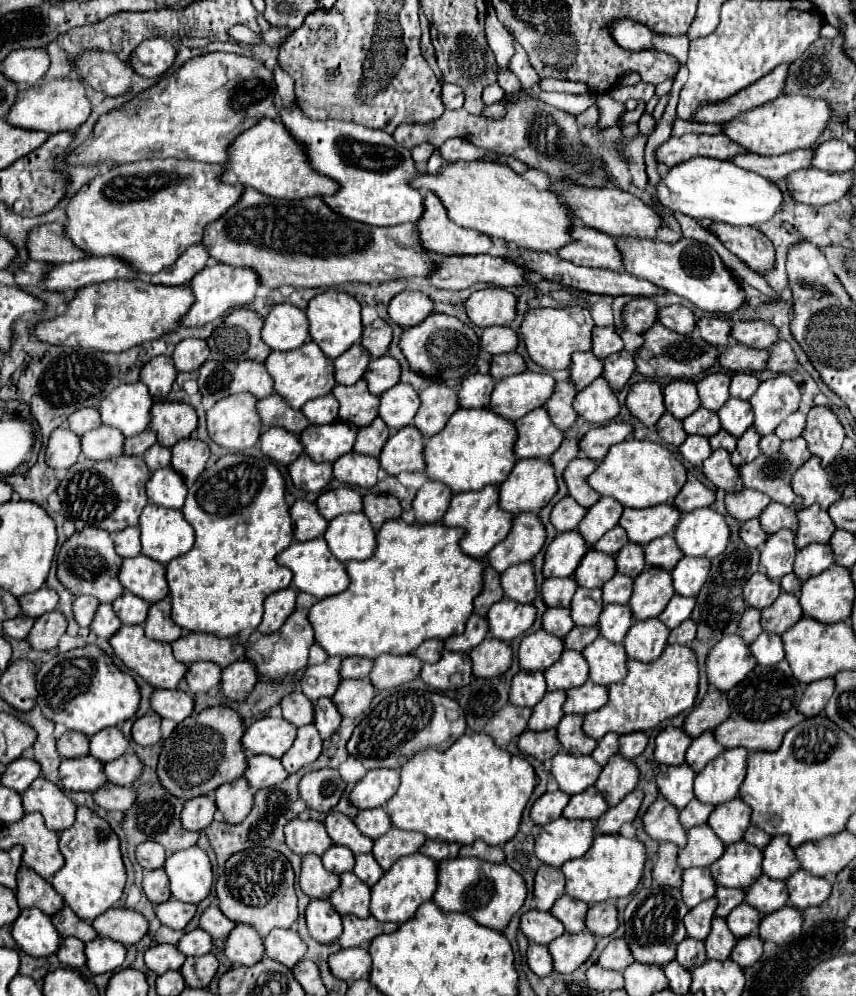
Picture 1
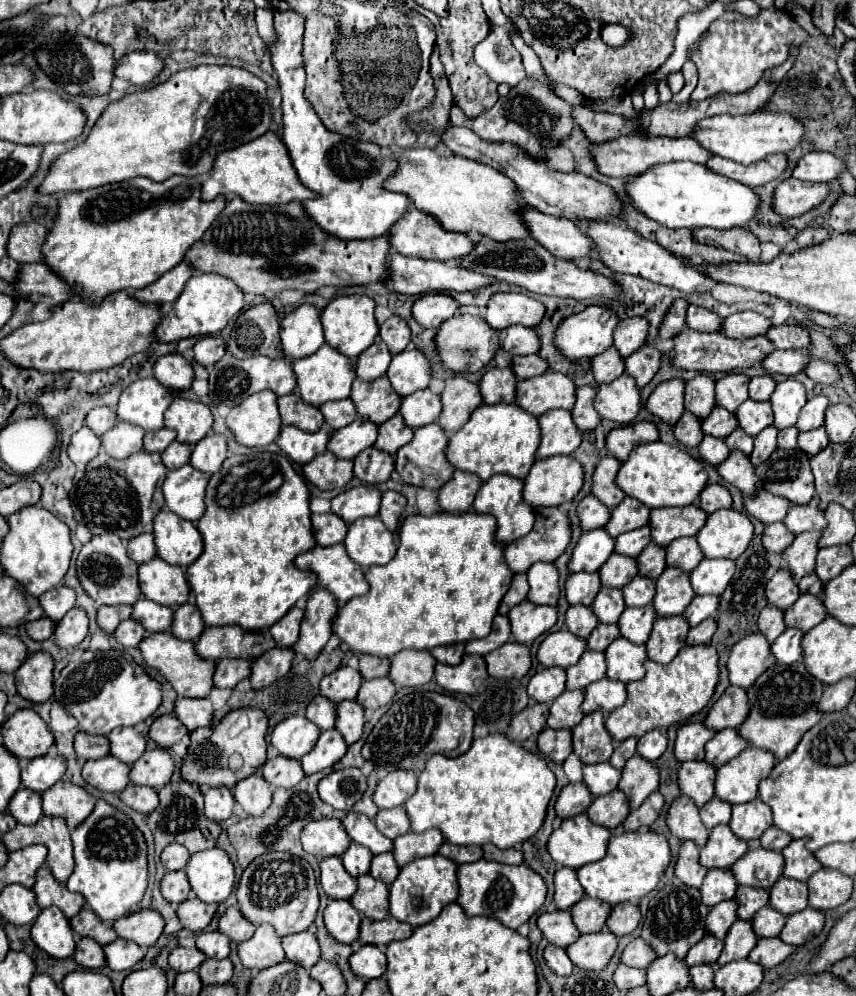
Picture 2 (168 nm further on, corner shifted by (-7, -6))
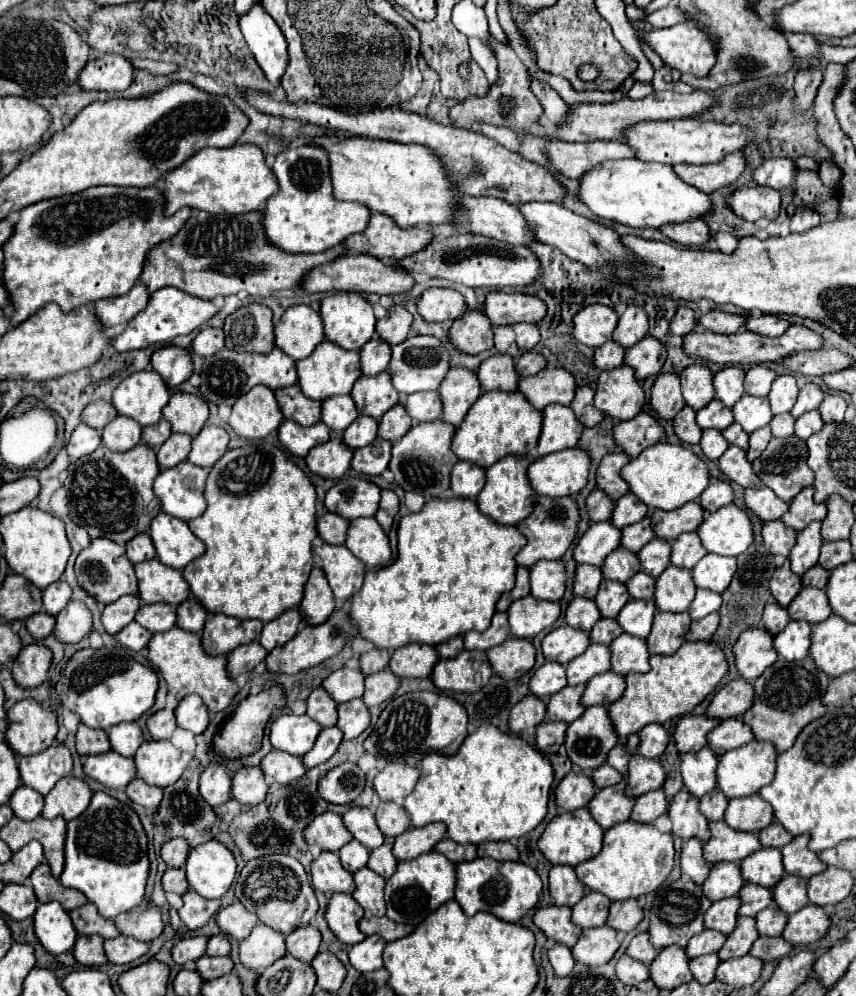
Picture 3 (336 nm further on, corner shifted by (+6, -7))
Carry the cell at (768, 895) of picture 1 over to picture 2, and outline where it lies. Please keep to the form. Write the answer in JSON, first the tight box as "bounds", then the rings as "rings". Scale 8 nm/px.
{"bounds":[770,877,808,915],"rings":[[[780,877],[770,891],[770,907],[784,915],[798,913],[808,907],[808,887],[804,881]]]}

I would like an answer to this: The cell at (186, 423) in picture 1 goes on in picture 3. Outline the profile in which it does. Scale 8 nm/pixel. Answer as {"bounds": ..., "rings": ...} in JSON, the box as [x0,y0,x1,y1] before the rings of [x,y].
{"bounds":[163,392,207,438],"rings":[[[175,392],[169,398],[169,404],[163,408],[163,418],[171,424],[171,430],[187,434],[191,438],[205,426],[207,416],[207,402],[185,392]]]}

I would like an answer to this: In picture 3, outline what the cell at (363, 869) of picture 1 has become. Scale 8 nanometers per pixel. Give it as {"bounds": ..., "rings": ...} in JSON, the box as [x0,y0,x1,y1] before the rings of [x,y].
{"bounds":[367,842,397,880],"rings":[[[385,842],[383,846],[379,846],[377,850],[371,852],[369,862],[367,862],[367,868],[373,870],[375,874],[383,876],[385,880],[395,872],[397,860],[395,860],[395,856],[391,854],[391,844],[389,844],[389,842]]]}

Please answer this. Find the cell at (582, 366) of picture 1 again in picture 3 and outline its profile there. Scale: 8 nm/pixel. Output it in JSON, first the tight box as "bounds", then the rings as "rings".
{"bounds":[593,342,625,370],"rings":[[[607,342],[595,350],[593,364],[597,370],[613,370],[615,366],[623,364],[623,354],[625,354],[623,346],[615,342]]]}

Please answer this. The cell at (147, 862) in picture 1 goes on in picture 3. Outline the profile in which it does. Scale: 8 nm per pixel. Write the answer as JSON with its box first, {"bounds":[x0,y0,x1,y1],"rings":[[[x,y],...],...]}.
{"bounds":[161,838,189,868],"rings":[[[175,838],[163,844],[161,848],[161,858],[165,860],[167,866],[171,868],[181,868],[185,864],[185,858],[189,854],[189,844],[183,838]]]}

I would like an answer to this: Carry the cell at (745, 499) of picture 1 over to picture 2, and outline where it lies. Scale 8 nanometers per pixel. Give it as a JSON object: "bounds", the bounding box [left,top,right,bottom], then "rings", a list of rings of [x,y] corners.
{"bounds":[744,491,788,525],"rings":[[[756,491],[754,495],[748,495],[744,497],[744,505],[748,509],[748,513],[752,517],[756,517],[758,521],[762,521],[764,525],[770,525],[770,523],[776,523],[776,521],[782,521],[784,515],[788,515],[788,499],[784,497],[776,497],[768,491]]]}

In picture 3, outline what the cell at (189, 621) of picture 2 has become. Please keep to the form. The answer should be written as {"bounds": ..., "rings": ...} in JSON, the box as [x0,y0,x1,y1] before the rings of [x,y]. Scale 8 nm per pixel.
{"bounds":[177,596,207,634],"rings":[[[189,596],[177,608],[177,628],[181,628],[181,630],[201,634],[205,620],[207,620],[207,612],[203,612],[203,608],[199,608],[199,604],[195,604],[193,596]]]}

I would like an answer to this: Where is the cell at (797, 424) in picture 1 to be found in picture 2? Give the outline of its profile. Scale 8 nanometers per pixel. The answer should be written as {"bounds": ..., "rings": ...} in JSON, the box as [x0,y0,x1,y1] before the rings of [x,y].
{"bounds":[796,395,830,431],"rings":[[[816,395],[814,399],[810,399],[804,405],[804,409],[800,411],[796,427],[800,431],[810,431],[810,429],[816,429],[816,427],[824,425],[824,413],[826,413],[828,405],[830,405],[830,401],[824,395]]]}

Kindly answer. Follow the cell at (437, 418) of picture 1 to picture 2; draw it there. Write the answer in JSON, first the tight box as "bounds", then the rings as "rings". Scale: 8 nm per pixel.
{"bounds":[440,375,484,435],"rings":[[[452,375],[446,379],[446,387],[442,391],[442,413],[440,413],[440,427],[450,435],[456,433],[472,415],[476,407],[484,403],[480,395],[478,383],[468,381],[464,375]]]}

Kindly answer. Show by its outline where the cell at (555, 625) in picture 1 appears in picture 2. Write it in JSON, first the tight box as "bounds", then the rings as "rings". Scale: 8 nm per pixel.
{"bounds":[566,605,600,639],"rings":[[[572,605],[566,613],[566,627],[574,635],[580,635],[582,639],[588,639],[588,635],[596,629],[600,621],[596,619],[594,611],[584,605]]]}

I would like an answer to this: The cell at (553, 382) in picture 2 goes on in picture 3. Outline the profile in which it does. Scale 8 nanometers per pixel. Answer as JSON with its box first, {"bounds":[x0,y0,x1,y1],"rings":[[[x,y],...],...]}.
{"bounds":[519,368,575,410],"rings":[[[545,368],[535,376],[519,380],[519,392],[531,400],[535,410],[543,410],[549,404],[571,404],[575,394],[575,380],[563,368]]]}

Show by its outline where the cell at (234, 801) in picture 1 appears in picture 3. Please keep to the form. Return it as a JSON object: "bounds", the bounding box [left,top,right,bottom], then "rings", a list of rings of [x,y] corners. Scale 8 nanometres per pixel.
{"bounds":[231,768,267,806],"rings":[[[241,768],[235,776],[233,776],[233,786],[231,786],[231,796],[239,802],[239,804],[247,804],[247,806],[255,806],[259,802],[265,800],[267,794],[267,784],[263,780],[263,772],[261,768]]]}

